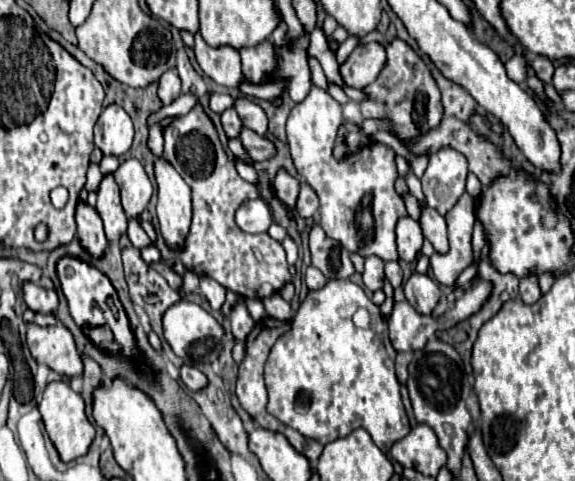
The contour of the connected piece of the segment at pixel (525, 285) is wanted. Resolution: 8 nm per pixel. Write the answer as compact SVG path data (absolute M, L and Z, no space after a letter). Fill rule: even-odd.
M528 276L520 280L520 300L524 304L534 304L540 298L540 288L538 288L538 278Z

